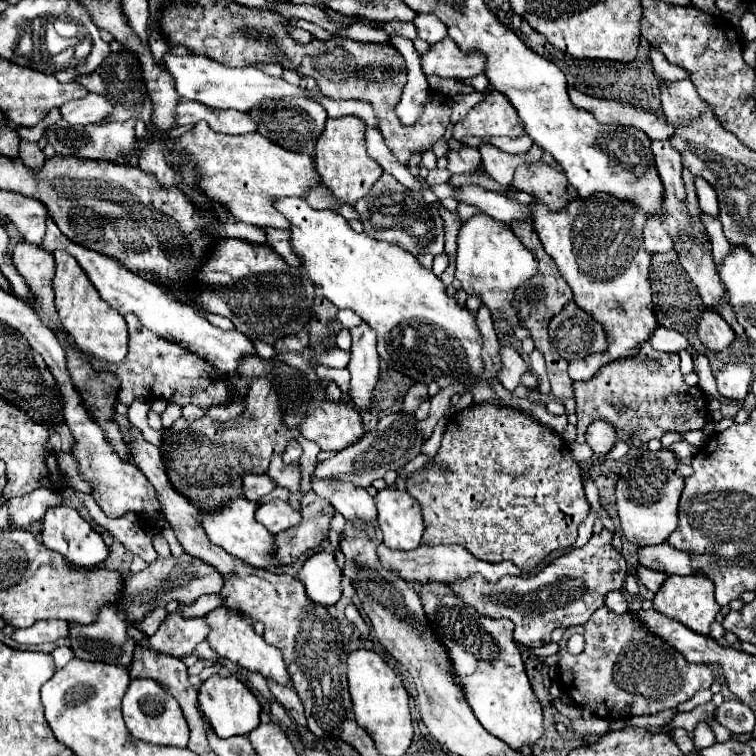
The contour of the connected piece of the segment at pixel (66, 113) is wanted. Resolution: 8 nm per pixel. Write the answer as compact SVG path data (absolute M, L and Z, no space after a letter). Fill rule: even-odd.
M88 93L84 99L64 103L60 111L68 125L90 125L104 121L112 113L112 107L112 101L108 101L104 95Z

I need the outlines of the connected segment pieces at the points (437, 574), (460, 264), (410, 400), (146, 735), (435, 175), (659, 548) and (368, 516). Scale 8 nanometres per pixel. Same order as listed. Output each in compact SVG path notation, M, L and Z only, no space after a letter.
M380 543L378 545L378 559L384 565L384 569L398 573L404 581L408 581L414 587L418 583L428 583L428 581L450 583L458 577L466 579L470 573L480 573L482 577L486 577L492 583L496 583L504 575L522 575L522 571L514 563L510 563L510 561L500 561L500 563L480 561L472 553L468 553L468 549L464 549L462 545L438 545L438 547L420 545L418 549L412 549L412 551L400 551L400 549L388 549L384 543Z
M478 213L462 223L456 251L456 279L462 283L462 289L468 295L480 297L480 301L490 309L494 329L502 337L502 345L510 345L510 339L514 339L514 329L522 327L522 319L512 301L516 291L536 277L536 269L538 263L534 255L520 243L506 223L500 223L484 213Z
M414 383L414 385L408 389L400 411L412 415L412 413L416 413L418 405L420 405L422 401L426 401L426 399L430 399L430 397L428 397L428 387L426 387L424 383Z
M132 679L122 701L122 713L128 731L136 739L144 739L156 745L172 745L172 747L186 747L188 743L188 725L178 701L164 689L164 685L152 679Z
M432 169L426 177L428 185L436 185L436 183L448 183L450 179L450 171L448 169Z
M668 543L638 547L636 555L638 563L648 569L666 575L692 575L692 567L688 565L688 553L680 553L678 549L672 549Z
M314 475L312 489L320 497L330 499L330 503L336 507L338 513L344 515L346 521L364 521L374 529L378 527L378 511L374 499L368 495L366 489L354 487L352 483L338 483L334 479L316 479Z

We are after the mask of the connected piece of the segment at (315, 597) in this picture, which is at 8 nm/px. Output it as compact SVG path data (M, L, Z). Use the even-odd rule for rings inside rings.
M328 551L314 553L298 571L298 579L304 583L308 599L318 605L338 603L342 597L340 577L342 573L336 565L336 559Z

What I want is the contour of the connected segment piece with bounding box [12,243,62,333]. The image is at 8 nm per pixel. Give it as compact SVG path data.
M18 243L12 253L12 263L24 277L26 285L30 287L32 293L30 307L36 311L36 315L42 319L46 327L58 333L62 329L62 323L54 305L54 289L52 289L54 257L50 253L42 253L42 249L36 245Z

